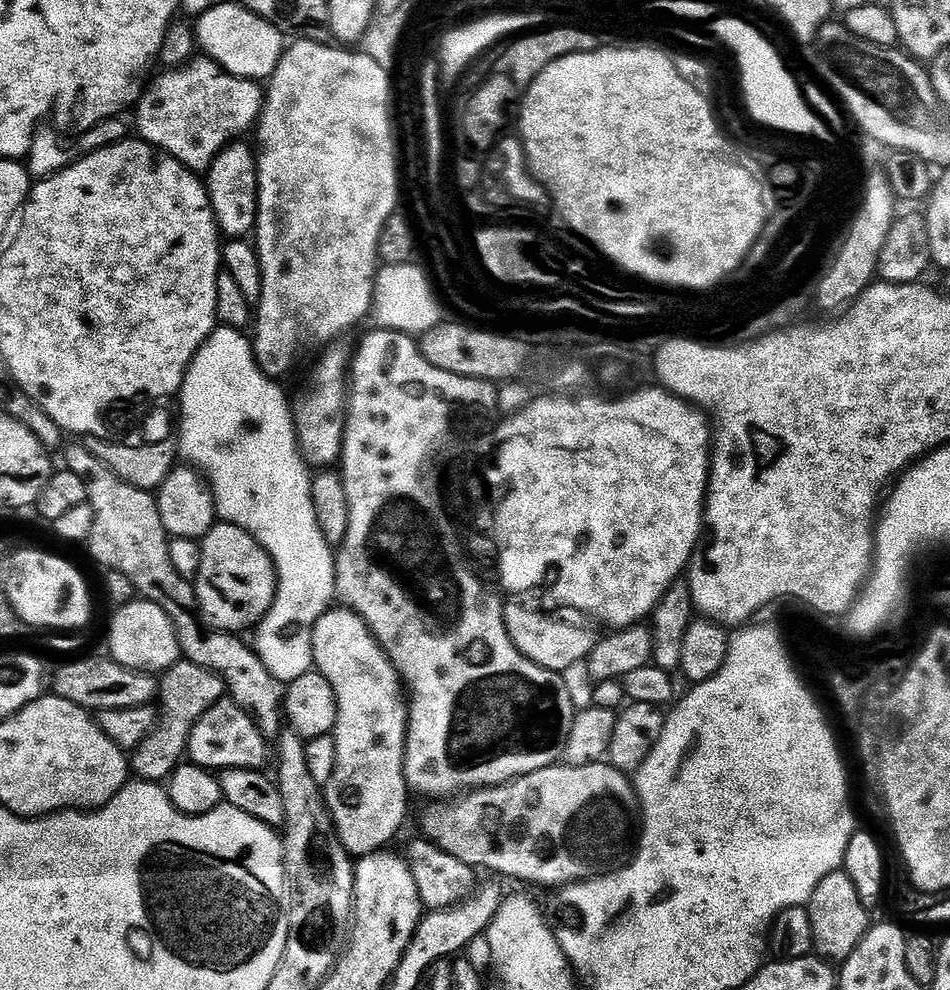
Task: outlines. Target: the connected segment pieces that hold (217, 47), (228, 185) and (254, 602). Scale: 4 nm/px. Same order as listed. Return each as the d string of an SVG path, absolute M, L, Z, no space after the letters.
M225 2L222 6L214 6L210 10L206 10L195 21L194 31L196 43L203 55L209 56L215 64L222 66L230 74L241 76L247 80L267 81L274 74L280 59L284 57L286 36L283 32L278 31L270 22L264 20L258 14L252 13L239 3Z
M233 142L219 152L206 173L208 201L216 219L216 227L228 238L248 238L256 226L258 207L258 156L244 145Z
M223 522L213 524L203 537L200 549L202 570L196 575L194 587L196 596L200 599L203 619L213 629L229 634L243 633L243 628L255 629L266 613L272 609L272 603L276 601L276 567L272 565L268 552L250 534L246 534L246 530Z

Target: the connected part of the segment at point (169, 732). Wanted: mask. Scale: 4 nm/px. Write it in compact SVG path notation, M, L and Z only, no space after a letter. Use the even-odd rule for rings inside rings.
M177 660L176 665L163 673L160 680L156 731L131 753L131 775L140 782L164 782L167 776L169 779L185 759L190 730L194 730L198 720L225 696L226 689L221 676L198 666L195 660Z

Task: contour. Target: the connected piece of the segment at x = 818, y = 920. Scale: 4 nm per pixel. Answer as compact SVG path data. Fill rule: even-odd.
M837 870L822 878L806 905L810 914L810 926L814 930L813 949L825 961L843 962L862 942L869 930L870 909L858 898L858 889L854 882L842 870Z

